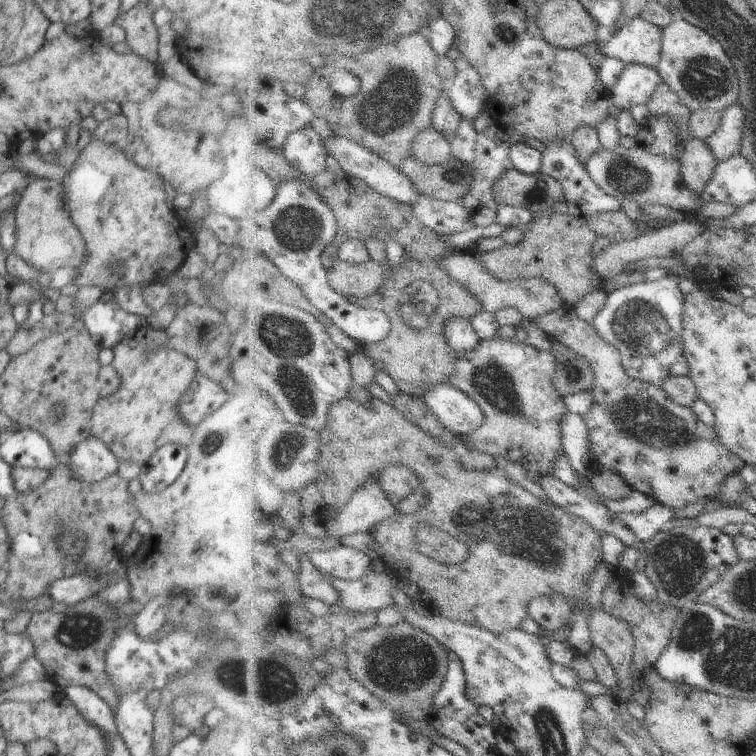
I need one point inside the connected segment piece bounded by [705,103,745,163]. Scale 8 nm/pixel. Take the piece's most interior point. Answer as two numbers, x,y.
725,143

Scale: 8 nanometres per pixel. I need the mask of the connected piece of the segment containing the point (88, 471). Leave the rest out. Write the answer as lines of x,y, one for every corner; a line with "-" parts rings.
90,436
72,450
68,466
74,479
101,483
117,472
119,463
102,440

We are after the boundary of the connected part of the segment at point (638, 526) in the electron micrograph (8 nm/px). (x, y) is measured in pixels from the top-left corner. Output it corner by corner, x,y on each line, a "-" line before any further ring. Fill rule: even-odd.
657,502
643,513
615,513
616,519
624,520
642,543
650,543
661,531
668,528
676,516
674,508

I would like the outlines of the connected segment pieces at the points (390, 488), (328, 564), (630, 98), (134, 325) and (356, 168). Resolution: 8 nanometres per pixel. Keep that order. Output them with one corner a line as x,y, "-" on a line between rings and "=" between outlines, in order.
401,465
390,466
381,478
381,486
385,494
396,506
415,494
422,487
422,484
423,481
415,471
=
340,545
326,552
318,550
311,554
311,560
322,573
330,574
336,579
358,581
372,572
372,558
354,546
=
631,63
612,88
613,104
622,111
648,106
663,82
662,74
655,67
=
98,300
88,310
80,313
79,317
83,320
92,340
99,344
100,349
113,349
126,335
138,331
141,327
148,326
146,317
136,316
136,314
122,310
115,300
108,303
=
337,134
333,137
328,138
324,145
329,151
329,155
335,157
341,163
346,174
364,180
371,188
378,190
382,195
396,198
404,203
417,204
426,195
418,192
413,179
410,179
400,168
394,167
390,162
386,162
384,158
380,158
370,148
360,145
358,141
353,139
339,137

